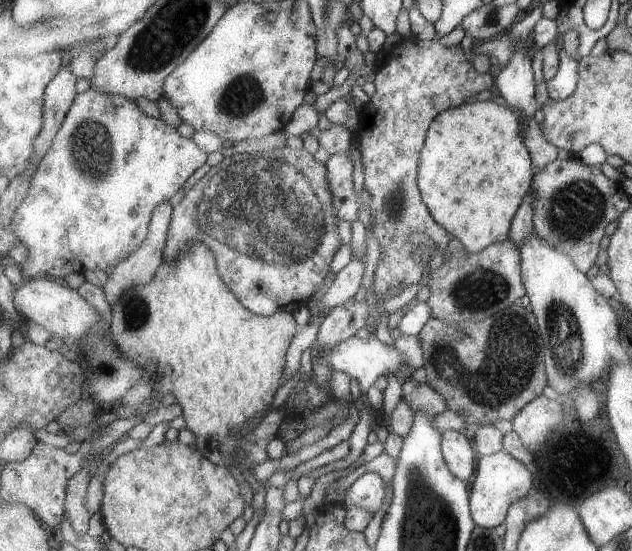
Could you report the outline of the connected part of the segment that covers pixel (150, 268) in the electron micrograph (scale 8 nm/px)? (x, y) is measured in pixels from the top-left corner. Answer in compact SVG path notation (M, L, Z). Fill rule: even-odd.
M168 202L161 203L156 208L152 216L152 222L149 225L148 238L135 252L132 252L119 266L114 267L109 275L109 279L104 286L107 300L116 305L125 292L139 285L149 284L155 278L159 267L164 263L164 252L167 246L168 232L170 229L174 206Z

